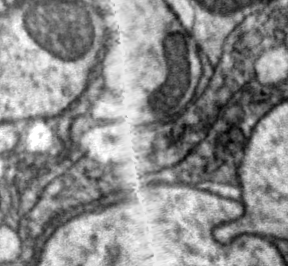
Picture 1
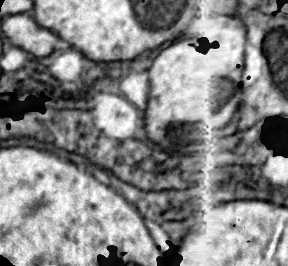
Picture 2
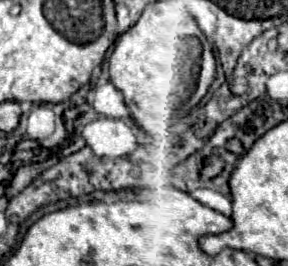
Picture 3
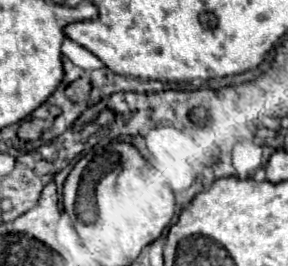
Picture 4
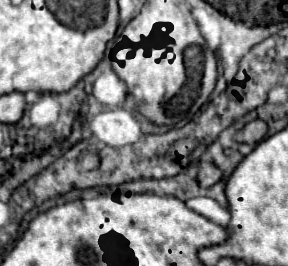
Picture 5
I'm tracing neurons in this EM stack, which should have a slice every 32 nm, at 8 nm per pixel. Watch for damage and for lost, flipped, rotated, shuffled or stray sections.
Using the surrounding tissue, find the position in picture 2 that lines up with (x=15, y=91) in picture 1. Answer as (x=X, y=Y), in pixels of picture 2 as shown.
(x=78, y=15)

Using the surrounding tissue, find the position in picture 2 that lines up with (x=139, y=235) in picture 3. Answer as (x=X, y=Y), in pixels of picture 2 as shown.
(x=87, y=214)

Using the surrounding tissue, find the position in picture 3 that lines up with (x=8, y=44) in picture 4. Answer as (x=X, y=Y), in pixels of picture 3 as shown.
(x=285, y=206)

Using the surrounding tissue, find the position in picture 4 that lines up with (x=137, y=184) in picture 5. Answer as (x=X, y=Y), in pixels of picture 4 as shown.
(x=151, y=87)

